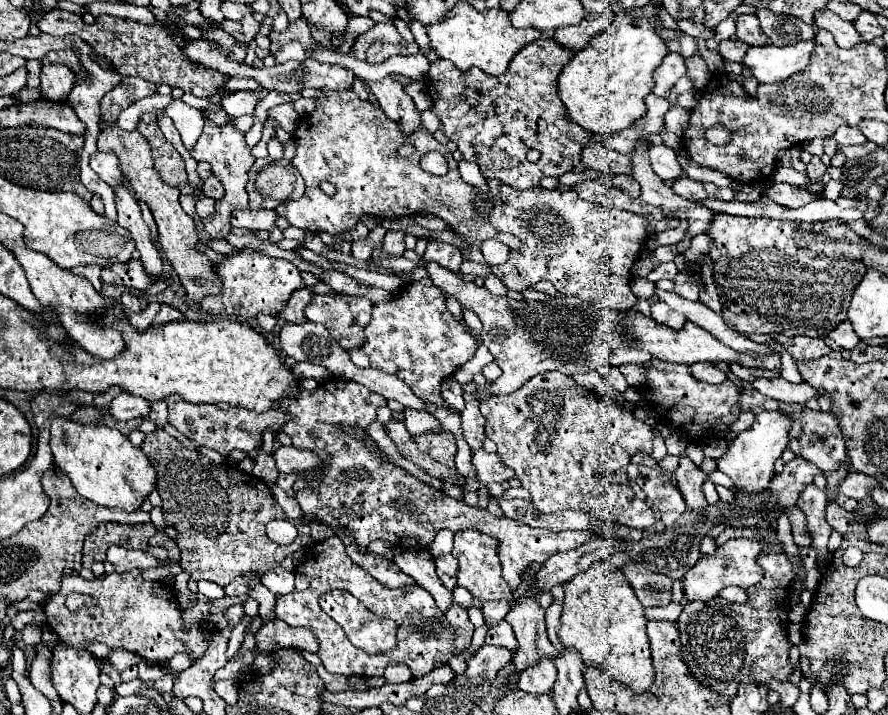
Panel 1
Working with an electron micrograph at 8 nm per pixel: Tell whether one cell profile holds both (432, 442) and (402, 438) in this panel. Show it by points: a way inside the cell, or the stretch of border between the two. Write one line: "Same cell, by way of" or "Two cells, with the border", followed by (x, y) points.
Two cells, with the border (414, 438), (421, 453), (430, 455), (435, 461), (447, 465), (447, 467), (456, 468)

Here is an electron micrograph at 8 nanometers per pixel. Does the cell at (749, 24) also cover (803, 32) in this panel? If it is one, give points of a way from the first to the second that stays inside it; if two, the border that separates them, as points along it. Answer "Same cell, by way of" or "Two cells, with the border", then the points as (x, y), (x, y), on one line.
Two cells, with the border (756, 14), (759, 18), (760, 26), (763, 30), (763, 33), (767, 35), (767, 37), (772, 41), (772, 44)

